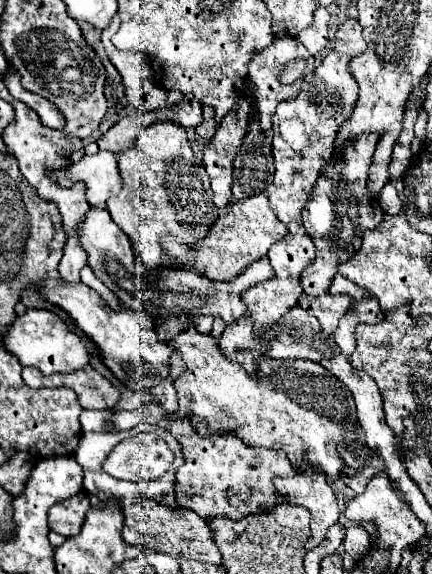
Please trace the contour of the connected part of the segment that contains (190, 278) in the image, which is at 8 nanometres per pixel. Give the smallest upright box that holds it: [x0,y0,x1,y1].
[77,207,273,323]

